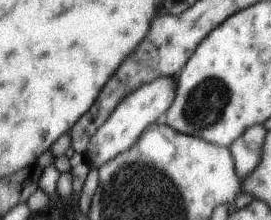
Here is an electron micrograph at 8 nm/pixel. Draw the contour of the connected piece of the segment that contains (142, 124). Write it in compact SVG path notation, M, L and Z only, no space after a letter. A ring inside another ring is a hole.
M162 75L160 76L157 80L154 80L153 82L150 82L150 83L147 83L147 84L144 84L142 86L140 86L137 90L134 90L134 91L131 91L131 93L128 93L128 95L126 95L126 97L124 97L124 99L122 99L122 101L120 101L120 103L118 103L118 105L115 107L114 111L112 111L112 113L107 117L106 121L96 130L96 133L91 137L91 140L88 142L88 145L87 145L87 150L85 151L85 153L82 153L83 154L83 157L84 157L84 161L86 162L86 164L90 167L90 169L99 169L99 167L102 167L106 162L109 162L109 161L112 161L112 158L115 158L118 154L121 154L121 153L124 153L127 149L130 149L137 141L138 141L138 138L140 137L140 135L142 135L142 132L149 126L149 125L152 125L156 119L158 119L158 117L160 117L160 115L164 115L164 113L167 112L167 109L170 107L170 104L174 101L174 98L175 98L175 89L176 89L176 85L174 85L174 81L172 79L175 79L175 82L177 83L176 81L176 77L170 77L168 75Z

